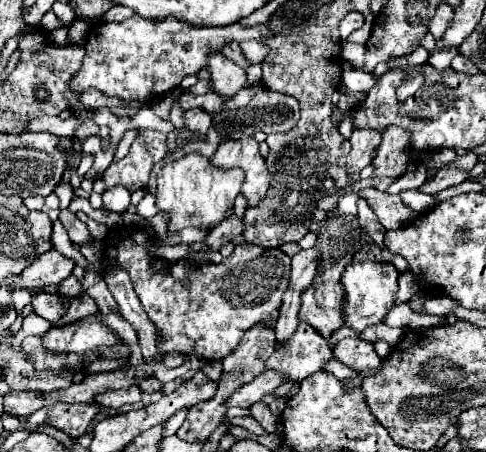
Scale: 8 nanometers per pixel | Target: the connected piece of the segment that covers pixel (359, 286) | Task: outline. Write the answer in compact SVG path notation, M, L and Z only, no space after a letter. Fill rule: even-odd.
M355 262L355 264L349 264L341 276L343 298L345 298L341 314L345 318L345 326L355 330L355 332L363 332L367 326L383 322L387 312L393 306L393 298L397 292L397 278L399 278L399 272L389 262Z

